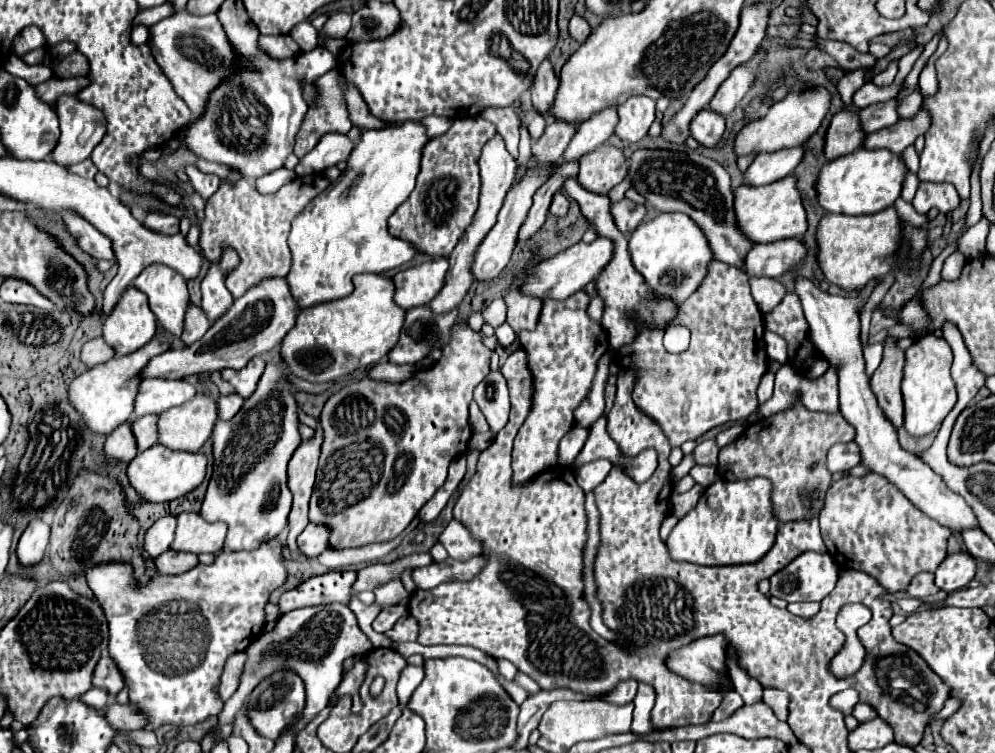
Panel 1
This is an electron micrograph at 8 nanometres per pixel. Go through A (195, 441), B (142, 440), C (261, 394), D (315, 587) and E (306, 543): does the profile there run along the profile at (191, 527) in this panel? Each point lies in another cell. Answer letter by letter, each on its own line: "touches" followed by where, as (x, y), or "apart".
A: apart
B: apart
C: touches (213, 522)
D: apart
E: apart

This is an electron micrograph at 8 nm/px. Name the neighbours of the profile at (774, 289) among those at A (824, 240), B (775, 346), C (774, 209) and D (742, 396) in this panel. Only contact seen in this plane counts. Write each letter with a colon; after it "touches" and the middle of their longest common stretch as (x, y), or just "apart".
A: apart
B: apart
C: apart
D: touches (753, 297)

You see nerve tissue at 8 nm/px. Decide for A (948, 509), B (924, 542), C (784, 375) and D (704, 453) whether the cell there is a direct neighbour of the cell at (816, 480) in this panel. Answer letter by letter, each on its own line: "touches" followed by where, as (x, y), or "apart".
A: touches (848, 423)
B: touches (823, 500)
C: touches (796, 405)
D: touches (717, 457)

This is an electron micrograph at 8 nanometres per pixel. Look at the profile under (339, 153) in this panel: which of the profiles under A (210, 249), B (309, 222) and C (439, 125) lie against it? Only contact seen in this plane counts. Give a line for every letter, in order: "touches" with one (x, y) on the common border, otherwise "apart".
A: touches (309, 174)
B: touches (351, 151)
C: apart

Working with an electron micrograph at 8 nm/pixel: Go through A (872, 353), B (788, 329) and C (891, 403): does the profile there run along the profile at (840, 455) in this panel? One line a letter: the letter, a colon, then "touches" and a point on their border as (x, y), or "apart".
A: apart
B: apart
C: apart

